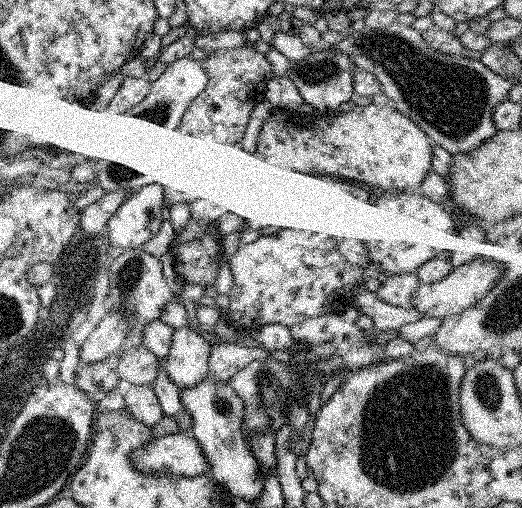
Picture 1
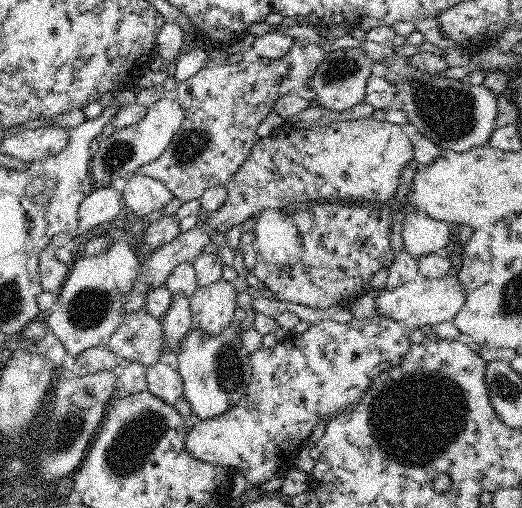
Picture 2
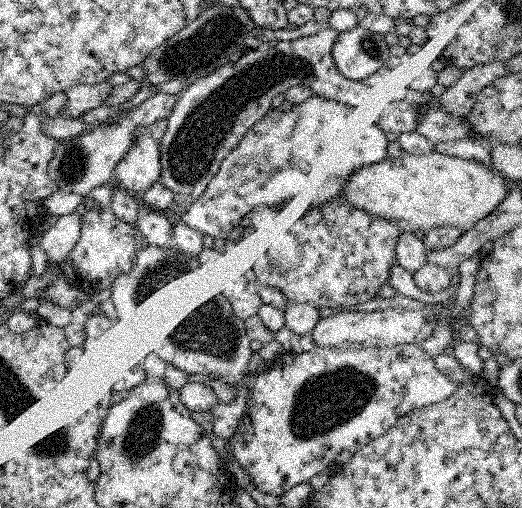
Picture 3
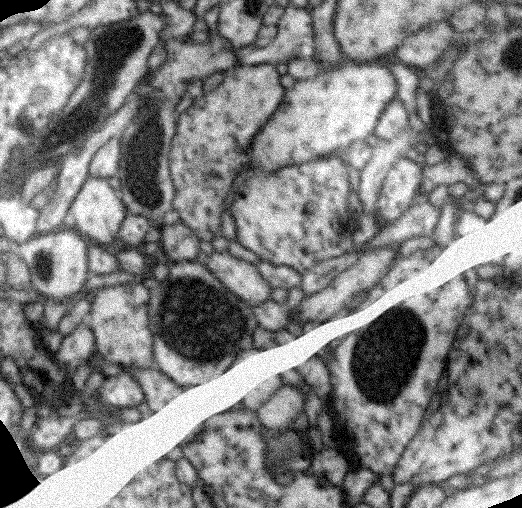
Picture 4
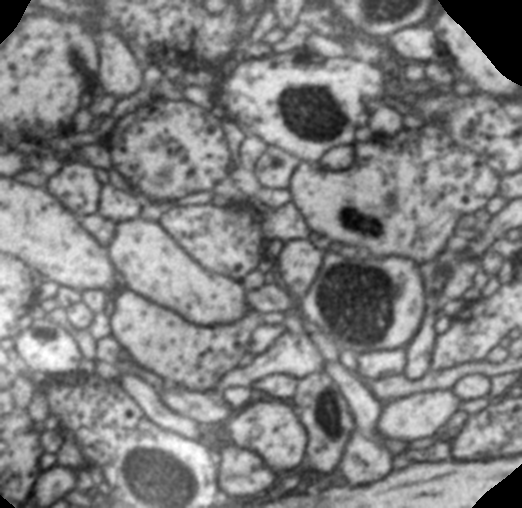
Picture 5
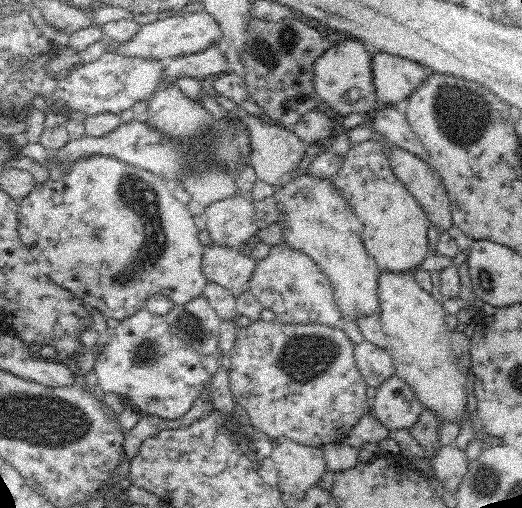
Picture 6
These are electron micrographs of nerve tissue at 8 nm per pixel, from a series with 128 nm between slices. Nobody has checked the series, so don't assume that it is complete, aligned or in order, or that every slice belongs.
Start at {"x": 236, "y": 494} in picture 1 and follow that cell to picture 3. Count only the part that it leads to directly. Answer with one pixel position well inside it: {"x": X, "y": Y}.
{"x": 190, "y": 324}

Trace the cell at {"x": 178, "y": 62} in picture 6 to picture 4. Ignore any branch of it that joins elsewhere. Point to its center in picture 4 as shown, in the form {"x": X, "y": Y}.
{"x": 163, "y": 397}

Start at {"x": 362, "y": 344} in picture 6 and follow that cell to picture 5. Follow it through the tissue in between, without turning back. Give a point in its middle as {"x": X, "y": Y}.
{"x": 115, "y": 204}

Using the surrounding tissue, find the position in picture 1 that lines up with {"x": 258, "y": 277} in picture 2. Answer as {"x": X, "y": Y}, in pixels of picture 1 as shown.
{"x": 253, "y": 293}

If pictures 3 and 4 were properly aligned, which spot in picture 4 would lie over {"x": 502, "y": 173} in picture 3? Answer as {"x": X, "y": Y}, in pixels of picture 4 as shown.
{"x": 410, "y": 54}

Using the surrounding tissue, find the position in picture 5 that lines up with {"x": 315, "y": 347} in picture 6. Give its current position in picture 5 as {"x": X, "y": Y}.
{"x": 169, "y": 199}

